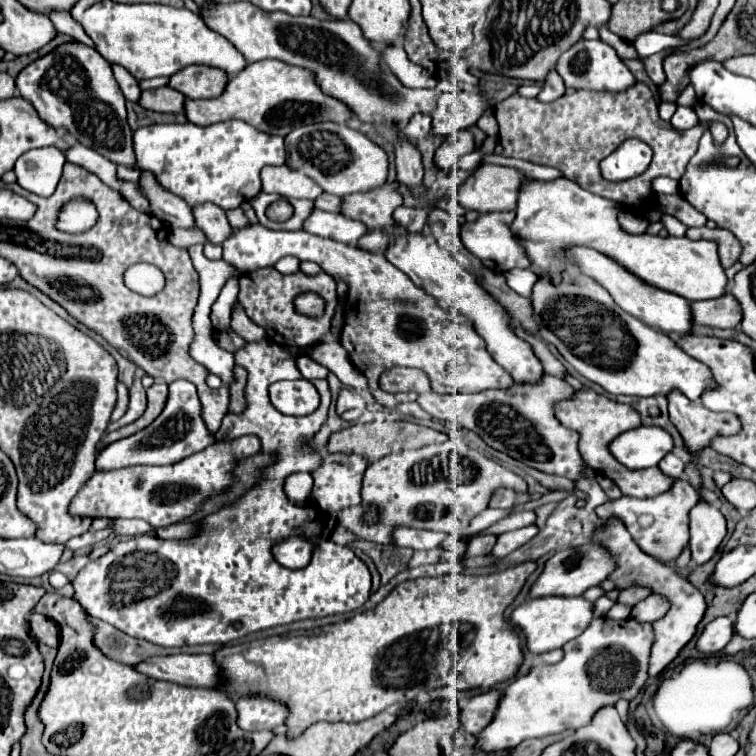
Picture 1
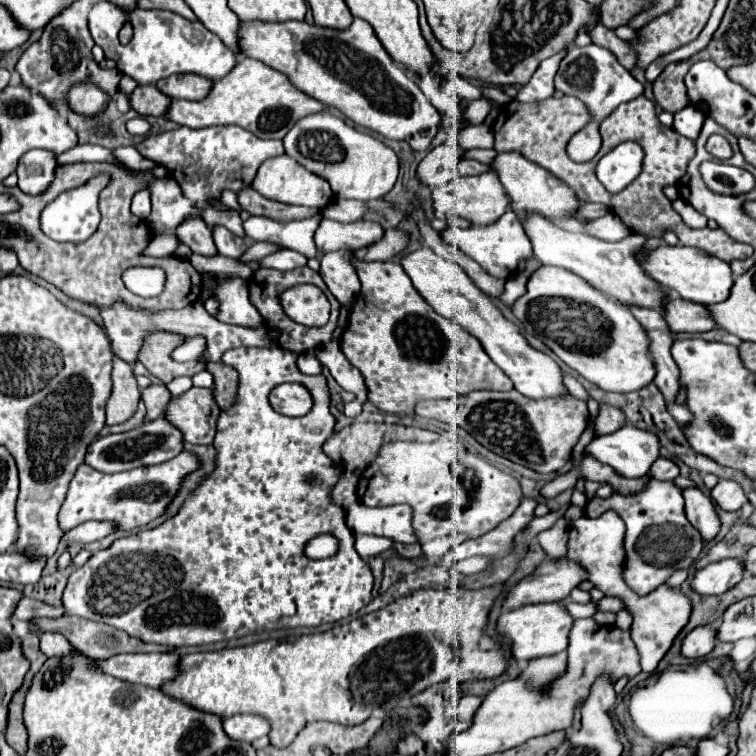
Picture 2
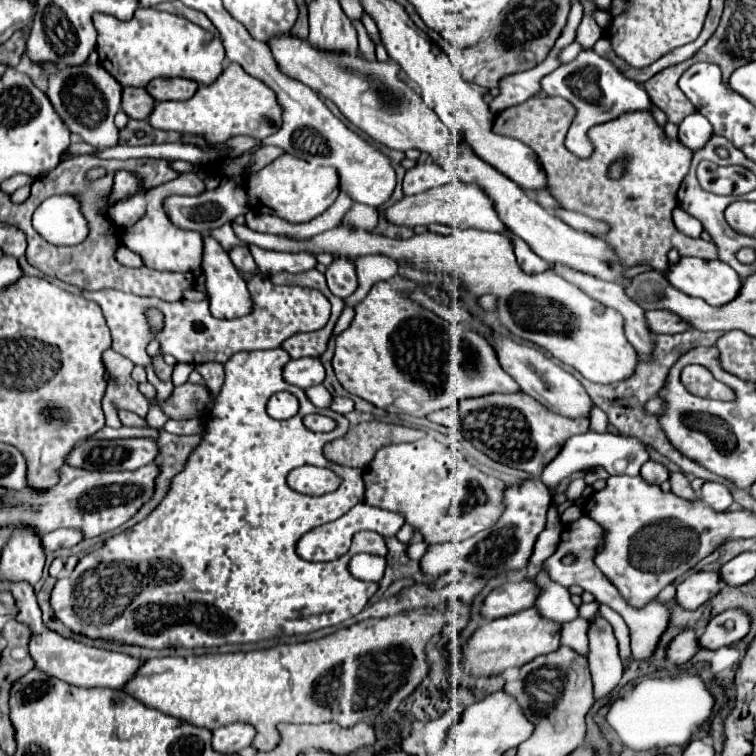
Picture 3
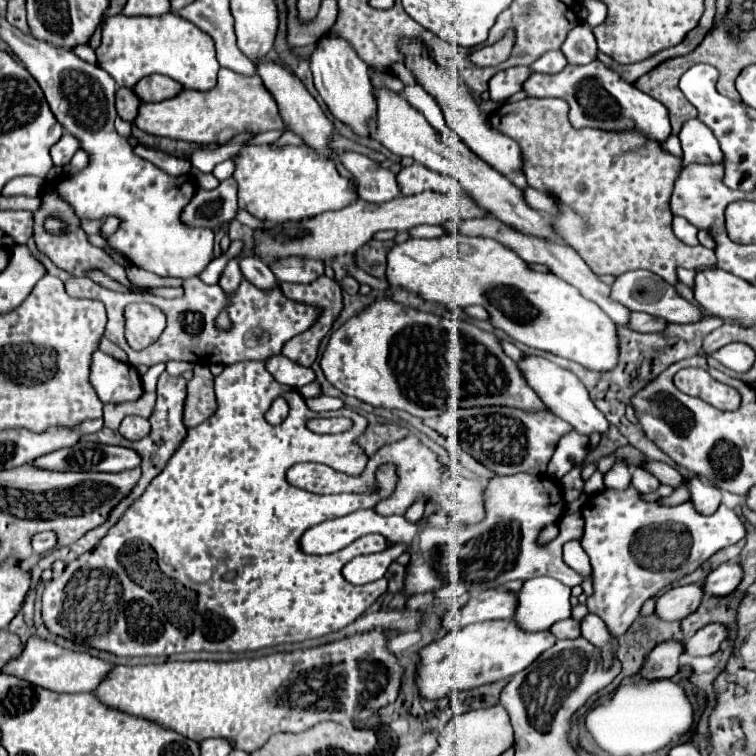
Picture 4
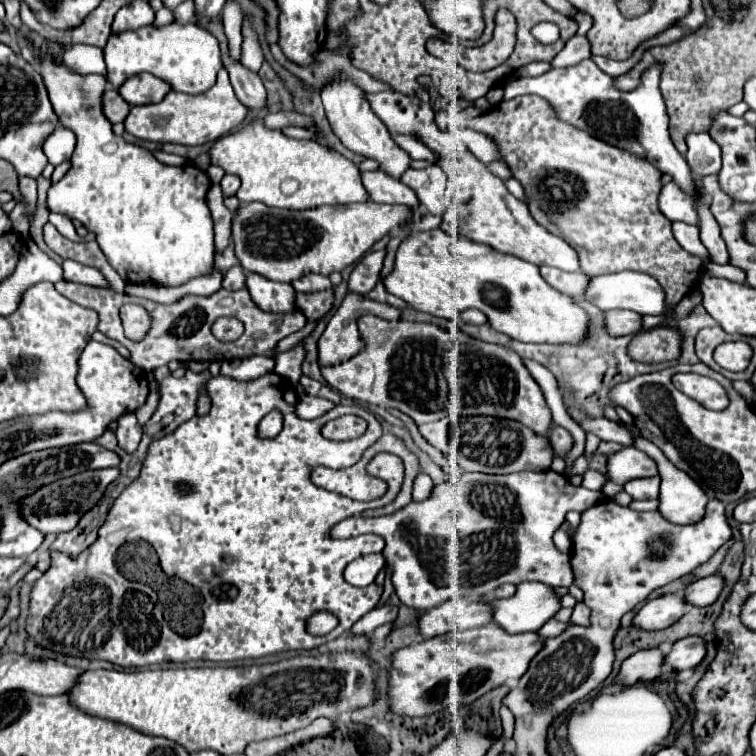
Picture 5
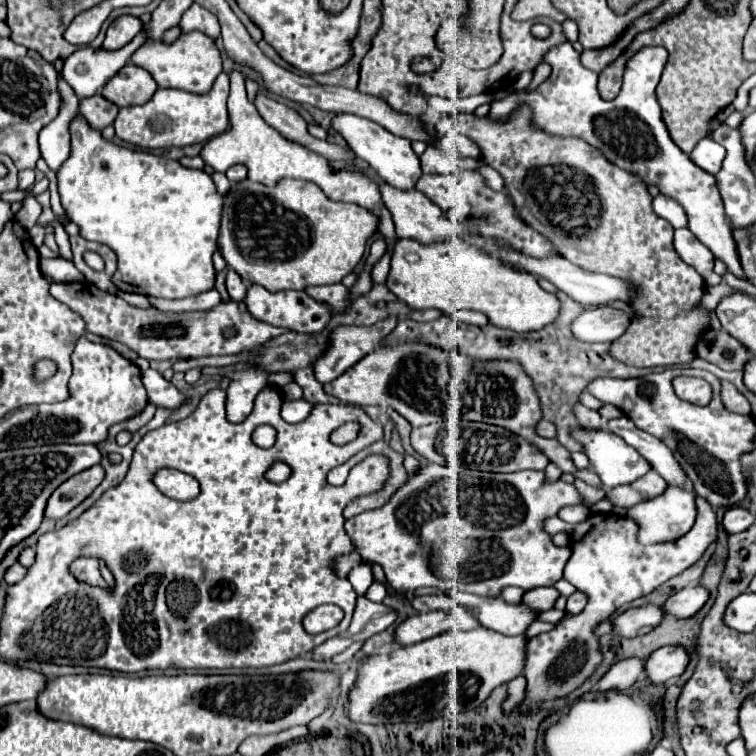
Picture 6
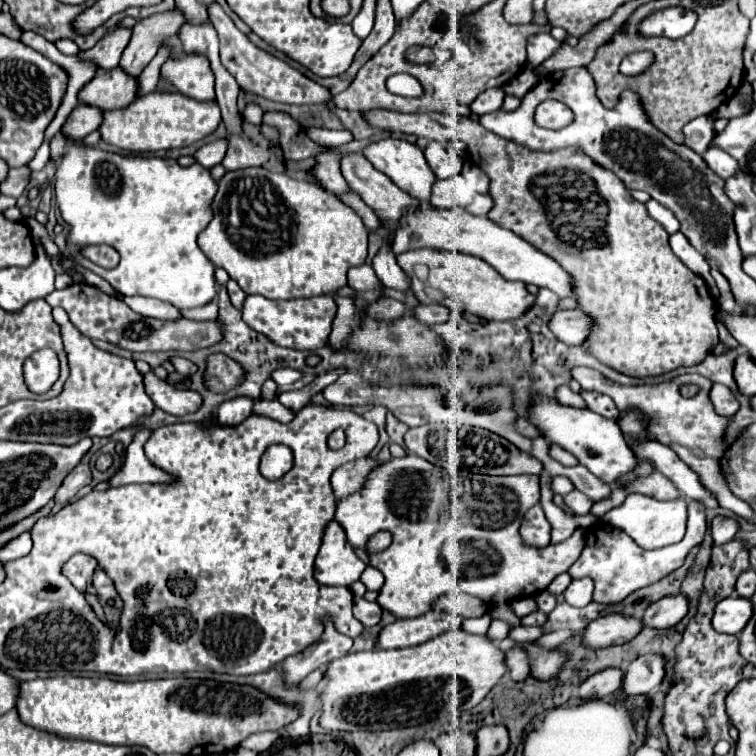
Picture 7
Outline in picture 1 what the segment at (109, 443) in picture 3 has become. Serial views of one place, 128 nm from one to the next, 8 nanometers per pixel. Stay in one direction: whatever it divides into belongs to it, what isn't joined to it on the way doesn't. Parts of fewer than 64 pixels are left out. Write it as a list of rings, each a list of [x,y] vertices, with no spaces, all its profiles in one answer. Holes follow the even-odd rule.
[[[176,380],[170,384],[170,394],[162,414],[136,436],[122,438],[98,452],[96,470],[116,470],[132,464],[176,464],[206,446],[214,444],[214,434],[208,432],[202,418],[202,404],[196,394],[196,386],[188,380]]]

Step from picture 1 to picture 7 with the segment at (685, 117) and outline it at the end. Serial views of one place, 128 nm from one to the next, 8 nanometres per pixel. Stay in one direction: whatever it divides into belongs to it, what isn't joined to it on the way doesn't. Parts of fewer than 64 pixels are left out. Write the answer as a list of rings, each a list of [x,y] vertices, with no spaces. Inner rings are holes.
[[[714,144],[702,154],[702,158],[708,164],[708,168],[714,170],[724,180],[730,178],[738,170],[736,160],[732,160],[732,156],[728,156],[728,152],[724,152],[722,148],[716,148]]]

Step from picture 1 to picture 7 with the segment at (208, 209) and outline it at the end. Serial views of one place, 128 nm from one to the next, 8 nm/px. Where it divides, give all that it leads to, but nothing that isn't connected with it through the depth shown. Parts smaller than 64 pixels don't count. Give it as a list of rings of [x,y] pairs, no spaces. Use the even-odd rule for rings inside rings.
[[[254,294],[246,296],[242,310],[244,322],[252,330],[266,334],[278,346],[294,350],[316,350],[326,346],[334,314],[336,314],[336,304],[330,296],[316,296],[308,300],[268,300],[260,294]]]

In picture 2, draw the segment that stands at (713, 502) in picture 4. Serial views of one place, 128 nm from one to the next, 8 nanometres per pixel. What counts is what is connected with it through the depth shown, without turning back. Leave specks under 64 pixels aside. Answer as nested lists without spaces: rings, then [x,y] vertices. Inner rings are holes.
[[[720,480],[720,482],[710,490],[710,496],[712,496],[712,500],[714,500],[722,510],[730,510],[730,512],[740,510],[740,508],[748,502],[748,498],[746,498],[742,486],[740,486],[738,482],[734,482],[734,480]]]

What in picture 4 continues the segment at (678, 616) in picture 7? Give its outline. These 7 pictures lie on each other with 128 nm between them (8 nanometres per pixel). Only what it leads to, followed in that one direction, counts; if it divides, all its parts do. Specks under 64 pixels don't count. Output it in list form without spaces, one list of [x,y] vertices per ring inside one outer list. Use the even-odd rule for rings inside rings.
[[[724,562],[714,572],[708,574],[704,582],[704,590],[714,596],[726,596],[738,588],[738,584],[742,582],[742,576],[744,576],[744,570],[740,562]]]

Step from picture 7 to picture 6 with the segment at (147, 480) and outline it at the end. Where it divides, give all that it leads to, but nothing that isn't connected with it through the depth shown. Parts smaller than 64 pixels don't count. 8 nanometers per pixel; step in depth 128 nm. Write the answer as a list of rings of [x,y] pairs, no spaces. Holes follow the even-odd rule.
[[[160,470],[154,476],[154,484],[158,486],[158,490],[162,494],[166,494],[174,500],[192,500],[200,492],[196,478],[176,472],[176,470]]]

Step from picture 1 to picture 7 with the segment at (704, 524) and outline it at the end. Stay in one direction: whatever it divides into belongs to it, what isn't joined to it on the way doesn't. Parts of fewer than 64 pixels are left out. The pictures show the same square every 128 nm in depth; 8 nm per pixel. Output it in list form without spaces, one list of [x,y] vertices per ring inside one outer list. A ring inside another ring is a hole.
[[[536,398],[532,408],[530,408],[530,418],[528,418],[534,426],[540,428],[542,436],[550,442],[550,444],[558,444],[564,450],[572,452],[578,462],[582,466],[586,466],[594,476],[598,476],[600,480],[604,480],[606,484],[614,484],[620,476],[632,472],[632,468],[636,468],[636,456],[630,450],[630,446],[626,444],[618,424],[614,420],[608,420],[588,408],[578,410],[578,408],[570,408],[570,406],[562,406],[556,400],[550,398]]]

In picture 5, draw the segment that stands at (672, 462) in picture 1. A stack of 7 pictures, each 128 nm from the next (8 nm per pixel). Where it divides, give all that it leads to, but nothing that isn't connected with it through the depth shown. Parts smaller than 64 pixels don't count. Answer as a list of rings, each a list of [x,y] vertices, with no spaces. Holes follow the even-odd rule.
[[[660,476],[630,480],[628,484],[624,484],[624,488],[634,500],[652,500],[660,494]]]

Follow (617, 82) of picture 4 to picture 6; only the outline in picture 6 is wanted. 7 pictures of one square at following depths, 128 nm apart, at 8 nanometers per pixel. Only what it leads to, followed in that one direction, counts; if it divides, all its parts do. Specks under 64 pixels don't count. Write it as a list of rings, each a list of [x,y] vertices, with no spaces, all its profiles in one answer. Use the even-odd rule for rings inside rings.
[[[566,42],[546,54],[546,62],[552,66],[552,72],[538,88],[512,92],[506,98],[492,102],[488,116],[494,120],[504,120],[504,116],[512,114],[518,104],[528,102],[532,106],[536,126],[550,134],[578,136],[586,140],[588,144],[596,146],[612,164],[642,176],[646,184],[656,184],[662,194],[676,198],[688,214],[688,228],[694,232],[694,236],[702,240],[716,258],[724,260],[732,274],[746,278],[736,254],[732,226],[728,224],[724,204],[716,188],[716,178],[692,164],[688,154],[684,154],[672,142],[662,120],[656,87],[666,60],[668,52],[664,48],[642,48],[627,62],[627,80],[624,80],[620,96],[604,102],[596,88],[598,74],[584,68],[580,54]]]

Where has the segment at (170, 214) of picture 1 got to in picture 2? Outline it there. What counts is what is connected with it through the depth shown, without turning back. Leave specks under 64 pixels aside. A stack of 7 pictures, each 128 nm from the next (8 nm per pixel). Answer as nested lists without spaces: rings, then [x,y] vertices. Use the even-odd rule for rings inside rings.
[[[190,216],[188,220],[184,220],[184,224],[176,228],[176,234],[180,242],[188,244],[188,248],[192,248],[192,252],[196,254],[204,254],[204,256],[218,254],[214,240],[212,240],[212,232],[200,216]]]

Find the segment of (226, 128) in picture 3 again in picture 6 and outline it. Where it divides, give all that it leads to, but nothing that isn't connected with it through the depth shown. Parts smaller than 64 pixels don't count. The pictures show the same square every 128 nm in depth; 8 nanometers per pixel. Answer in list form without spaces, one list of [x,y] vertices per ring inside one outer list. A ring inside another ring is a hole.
[[[222,72],[216,78],[208,94],[188,94],[184,90],[158,88],[152,100],[148,100],[146,104],[120,108],[118,118],[114,122],[116,136],[140,148],[172,148],[172,146],[206,142],[228,128],[228,122],[230,122],[228,108],[226,108],[228,90],[230,90],[230,80],[226,72]]]

